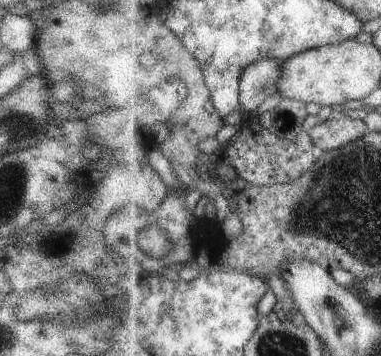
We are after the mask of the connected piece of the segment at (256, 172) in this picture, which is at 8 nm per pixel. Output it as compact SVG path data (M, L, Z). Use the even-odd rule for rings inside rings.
M260 113L245 114L240 131L225 148L226 160L246 183L273 186L296 181L314 167L318 157L325 154L326 151L317 145L311 132L302 130L293 140L286 139L263 126L260 117Z

